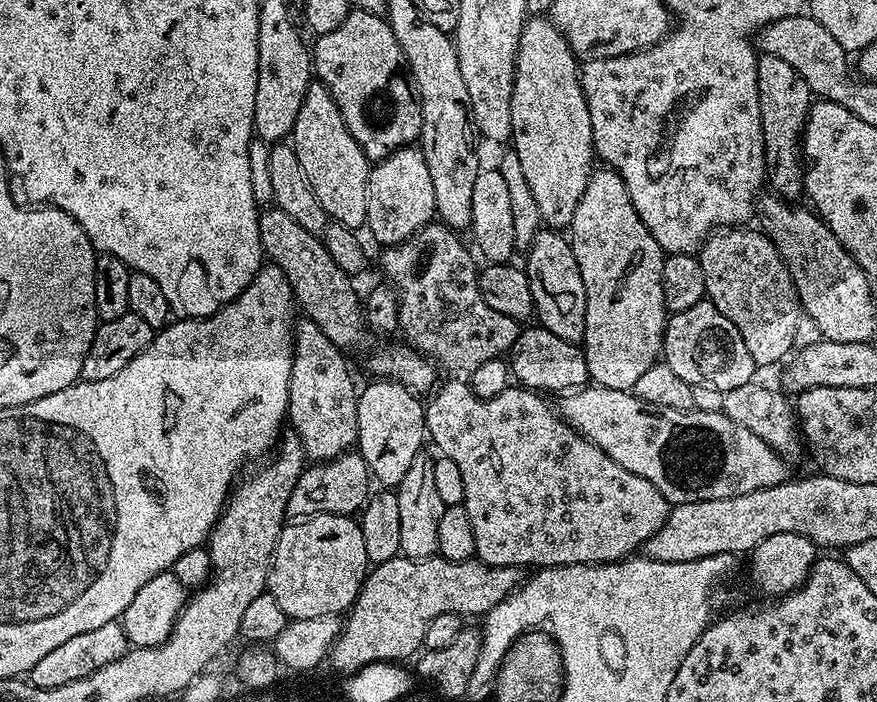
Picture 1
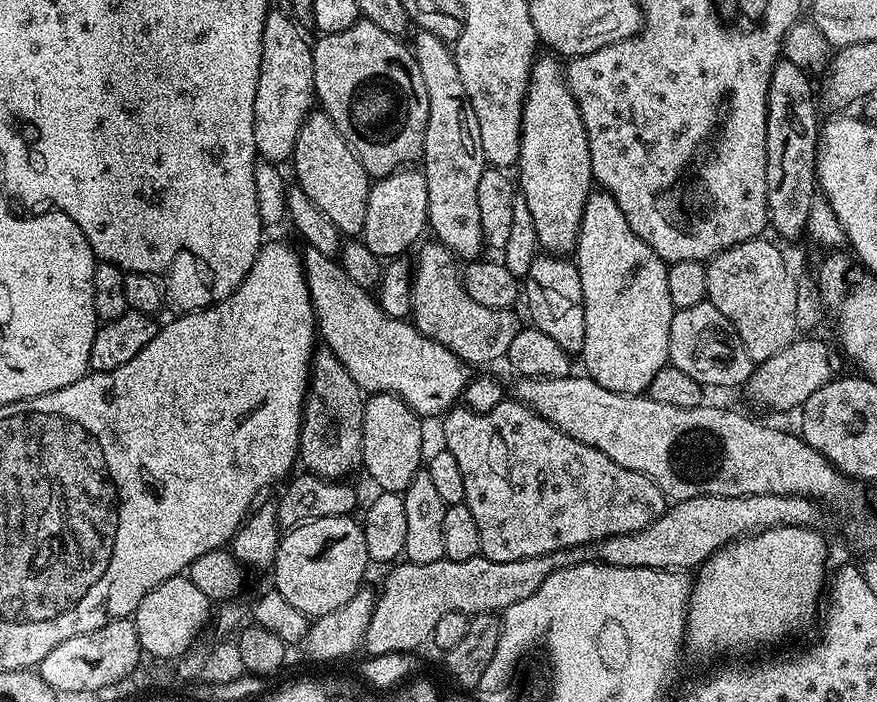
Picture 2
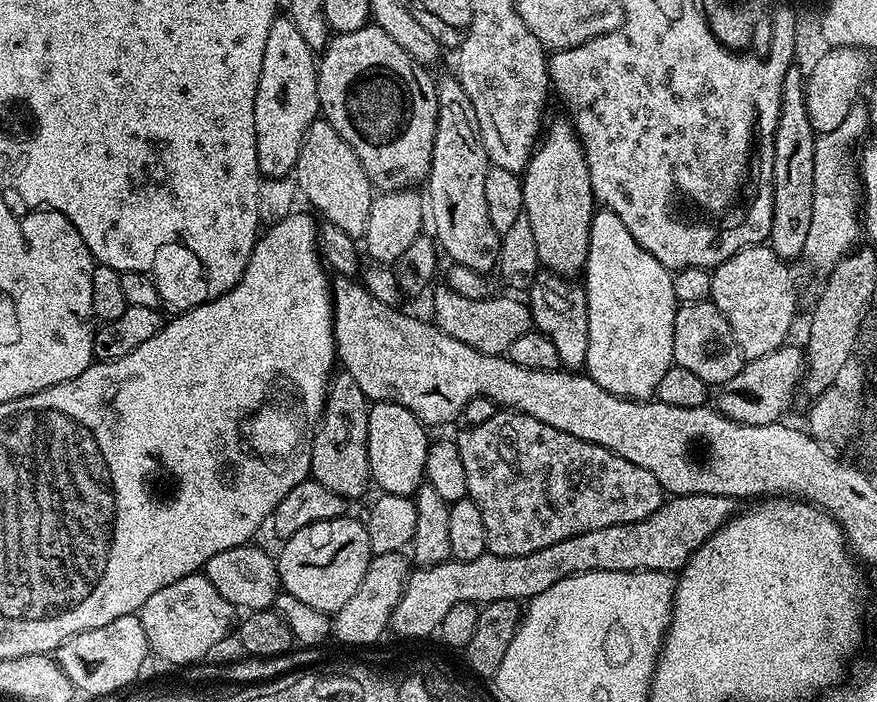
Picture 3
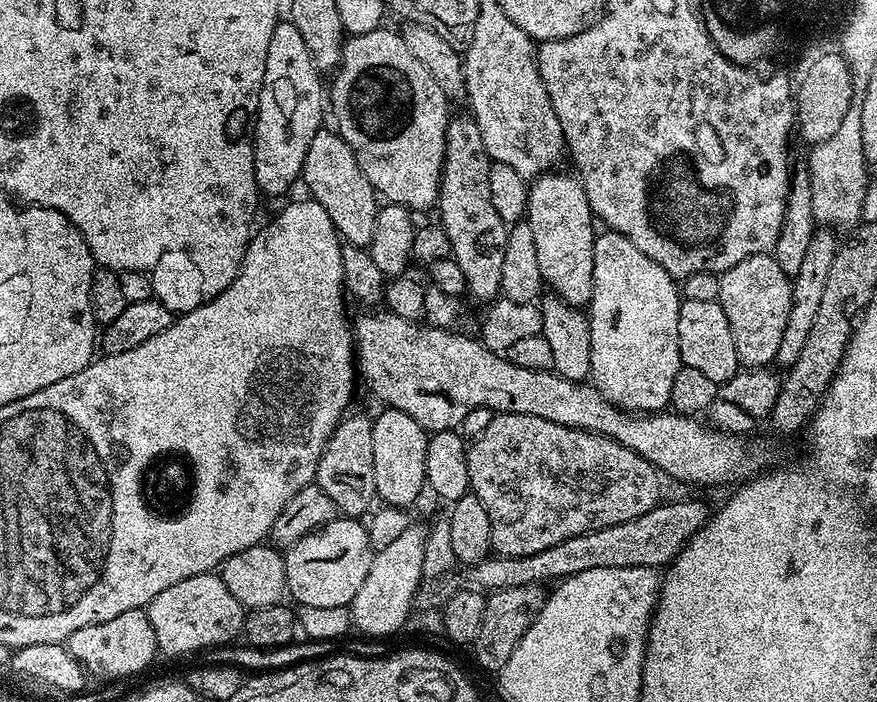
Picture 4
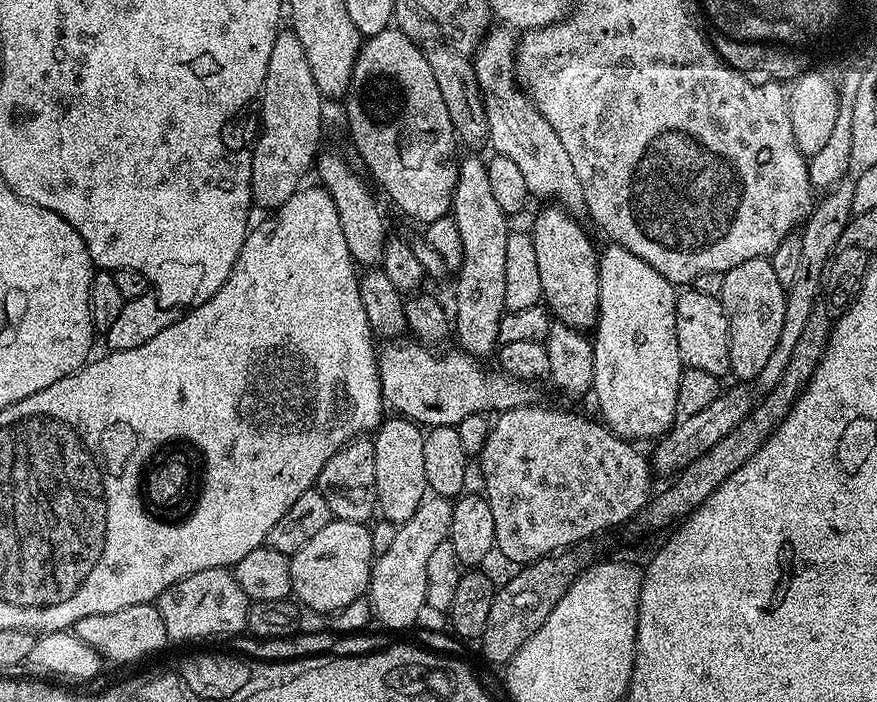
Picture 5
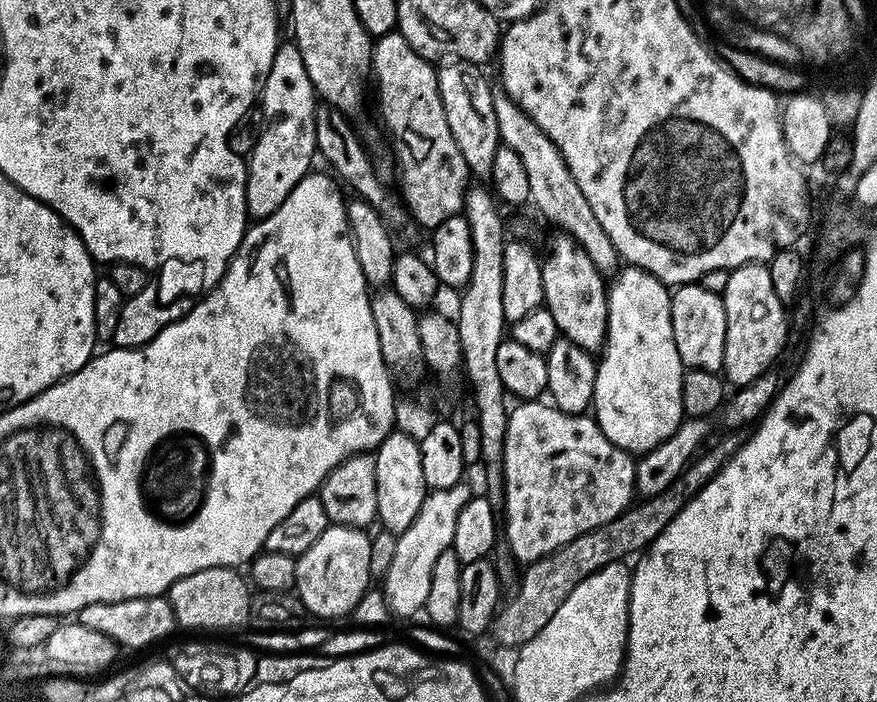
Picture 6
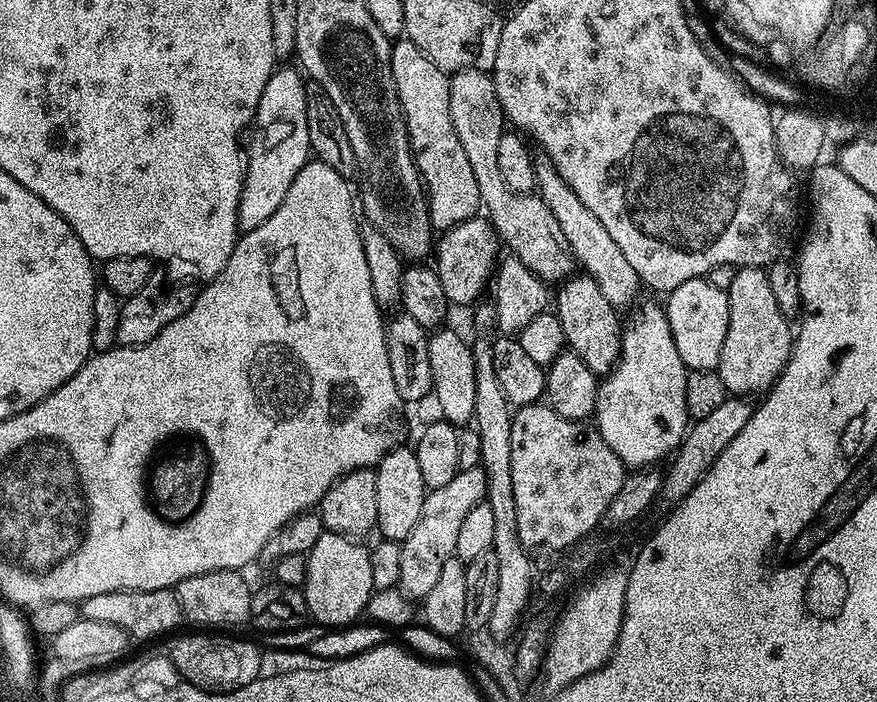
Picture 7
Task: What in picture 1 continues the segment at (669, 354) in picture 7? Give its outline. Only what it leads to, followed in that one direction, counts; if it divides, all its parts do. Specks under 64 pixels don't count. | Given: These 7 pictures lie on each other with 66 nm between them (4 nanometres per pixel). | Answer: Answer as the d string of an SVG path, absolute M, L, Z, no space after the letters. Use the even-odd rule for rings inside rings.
M607 166L601 169L601 172L600 169L593 171L589 178L582 194L582 202L578 202L578 210L574 210L570 225L574 258L578 258L578 270L586 286L586 330L582 351L593 385L632 392L634 382L638 382L638 378L646 370L650 370L650 366L657 364L662 356L666 323L666 309L662 298L662 266L666 254L638 218L624 179Z

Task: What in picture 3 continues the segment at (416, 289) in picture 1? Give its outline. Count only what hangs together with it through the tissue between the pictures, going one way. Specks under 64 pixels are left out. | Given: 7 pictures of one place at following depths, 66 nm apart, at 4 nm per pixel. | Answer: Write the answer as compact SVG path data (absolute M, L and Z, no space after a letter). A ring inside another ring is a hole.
M441 286L432 296L432 304L436 307L435 323L446 334L450 334L450 338L458 338L458 342L466 342L466 346L474 346L474 350L482 350L482 354L505 355L517 338L533 331L532 310L523 299L496 299L466 298L447 286Z

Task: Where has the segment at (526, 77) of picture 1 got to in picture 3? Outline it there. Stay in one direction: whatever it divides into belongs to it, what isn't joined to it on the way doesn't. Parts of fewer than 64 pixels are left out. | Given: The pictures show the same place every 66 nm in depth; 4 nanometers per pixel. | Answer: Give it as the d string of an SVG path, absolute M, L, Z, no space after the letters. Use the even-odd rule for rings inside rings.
M567 119L547 125L542 139L528 159L524 181L524 215L530 222L534 243L538 245L541 269L576 278L583 273L590 246L592 217L598 211L590 186L590 170L584 161L584 148Z

